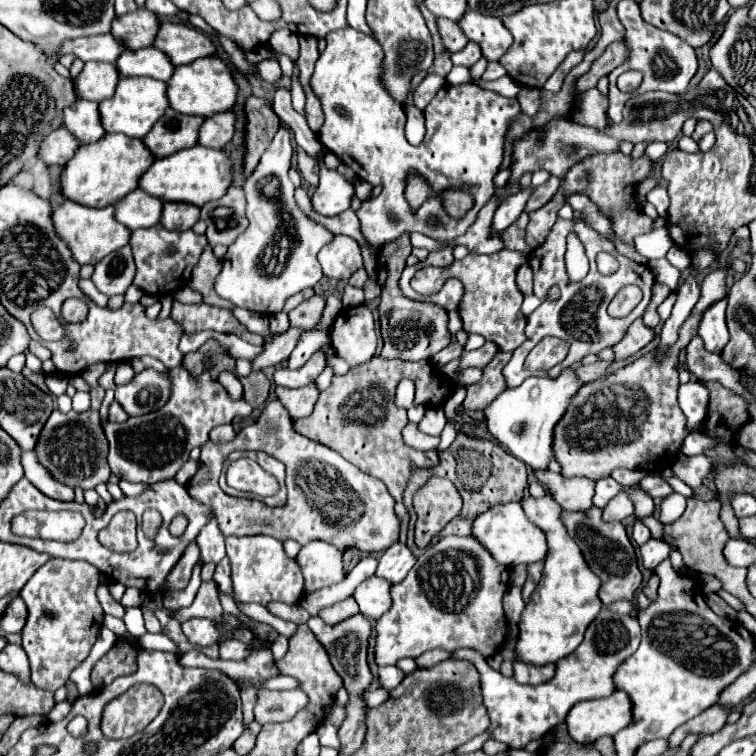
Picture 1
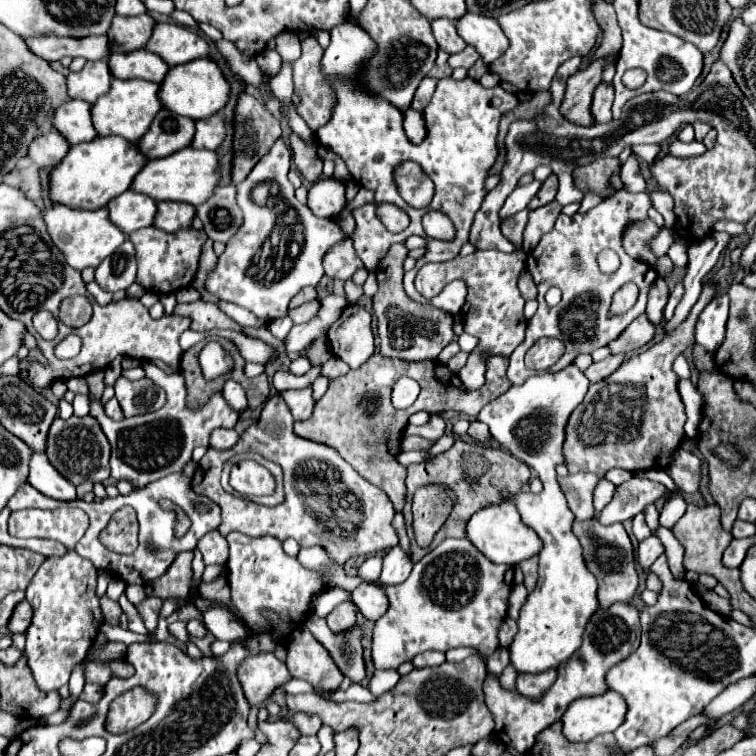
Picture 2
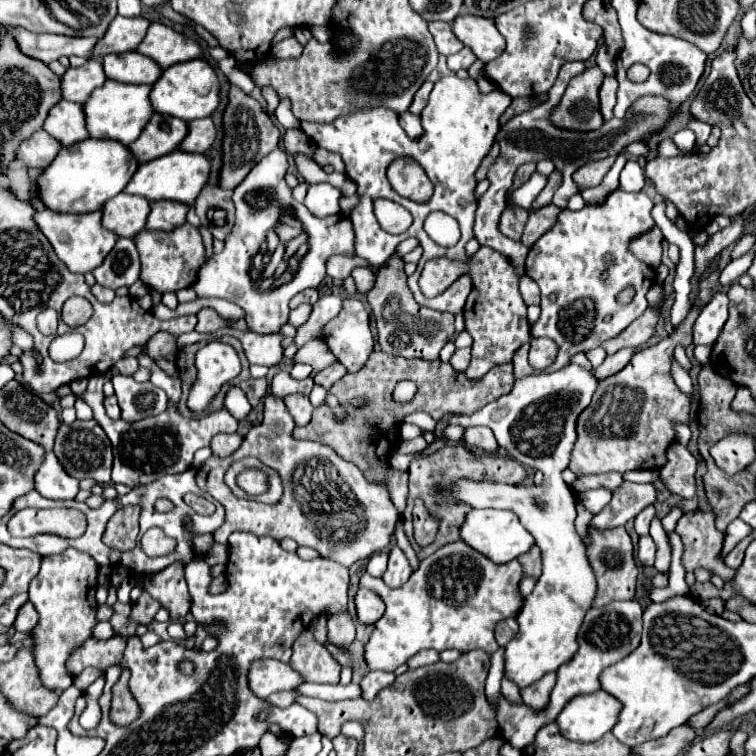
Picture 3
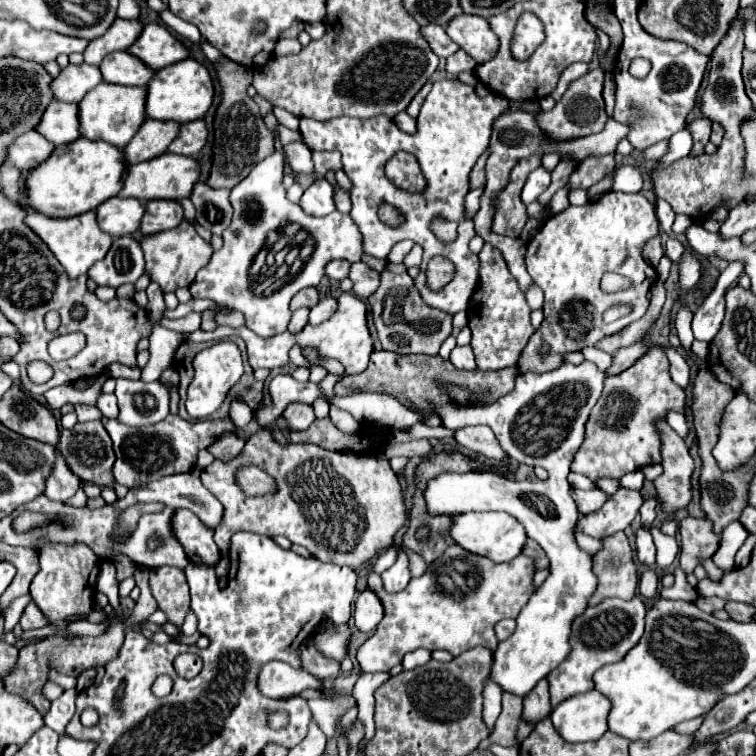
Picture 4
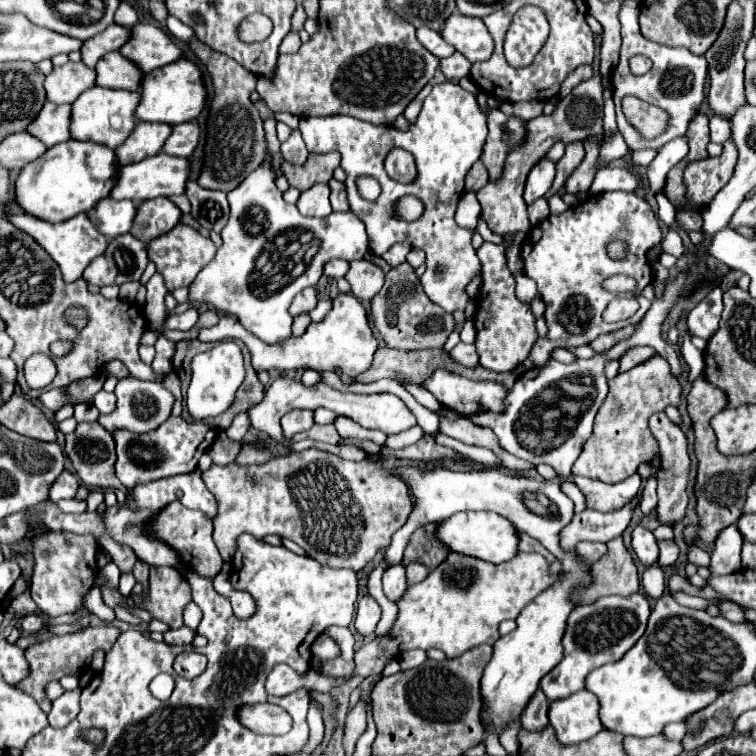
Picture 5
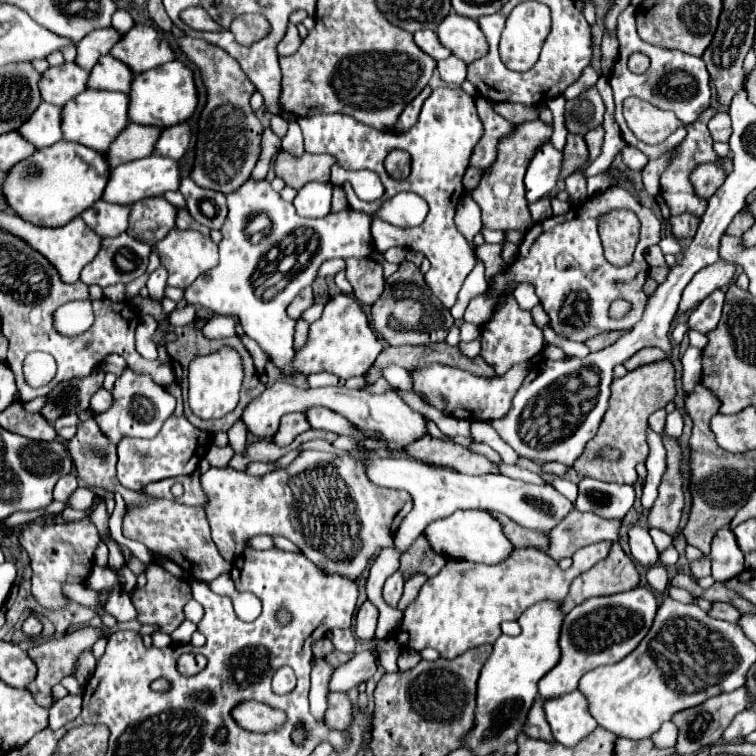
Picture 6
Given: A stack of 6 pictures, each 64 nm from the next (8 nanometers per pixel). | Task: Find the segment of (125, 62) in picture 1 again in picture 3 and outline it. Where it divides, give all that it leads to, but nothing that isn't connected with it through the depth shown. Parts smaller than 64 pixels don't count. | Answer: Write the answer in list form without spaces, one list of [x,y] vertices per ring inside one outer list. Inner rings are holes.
[[[138,52],[108,54],[104,56],[102,66],[108,80],[124,84],[154,84],[162,74],[162,70],[154,60],[148,60]]]

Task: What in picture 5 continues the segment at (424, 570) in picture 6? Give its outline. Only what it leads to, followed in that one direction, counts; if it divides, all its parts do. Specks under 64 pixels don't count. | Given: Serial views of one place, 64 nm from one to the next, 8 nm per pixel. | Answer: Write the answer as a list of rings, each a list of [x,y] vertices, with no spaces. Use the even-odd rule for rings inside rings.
[[[426,524],[424,528],[418,528],[412,534],[412,540],[402,558],[404,566],[408,566],[412,562],[420,562],[426,568],[434,570],[436,566],[440,566],[446,560],[448,548],[442,548],[442,544],[434,538],[434,530],[436,530],[436,524]]]

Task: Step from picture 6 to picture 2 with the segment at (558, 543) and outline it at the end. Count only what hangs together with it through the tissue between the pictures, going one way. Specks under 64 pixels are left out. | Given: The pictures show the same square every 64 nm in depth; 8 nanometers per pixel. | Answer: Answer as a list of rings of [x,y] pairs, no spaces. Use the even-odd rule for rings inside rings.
[[[632,478],[620,486],[616,486],[612,502],[598,514],[598,522],[602,526],[610,526],[616,522],[624,522],[628,518],[634,518],[638,512],[642,512],[646,506],[654,504],[660,496],[664,496],[668,490],[650,480]]]

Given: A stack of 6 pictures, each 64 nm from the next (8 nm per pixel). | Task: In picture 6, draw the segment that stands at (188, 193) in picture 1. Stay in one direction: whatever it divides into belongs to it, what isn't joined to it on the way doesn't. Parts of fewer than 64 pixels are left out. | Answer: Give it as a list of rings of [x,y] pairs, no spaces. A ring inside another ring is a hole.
[[[152,154],[152,156],[138,158],[138,160],[132,160],[132,162],[112,168],[108,184],[102,194],[102,200],[112,202],[112,204],[122,204],[122,206],[132,206],[134,202],[138,202],[142,198],[162,196],[166,190],[178,190],[178,184],[180,184],[178,162]]]

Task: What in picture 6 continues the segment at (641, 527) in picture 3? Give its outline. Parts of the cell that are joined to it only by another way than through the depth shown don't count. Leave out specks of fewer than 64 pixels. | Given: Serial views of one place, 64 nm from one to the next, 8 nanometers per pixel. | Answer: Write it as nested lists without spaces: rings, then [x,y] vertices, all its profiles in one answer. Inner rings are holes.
[[[648,428],[648,446],[650,446],[650,454],[646,458],[646,468],[648,468],[648,476],[646,476],[646,484],[644,484],[644,494],[642,494],[642,506],[644,510],[652,508],[656,496],[658,496],[658,484],[662,480],[662,474],[666,472],[666,448],[662,444],[662,436],[656,434],[652,428]]]

